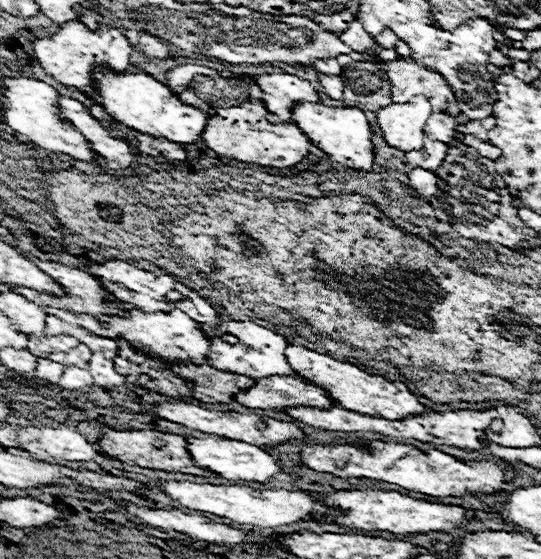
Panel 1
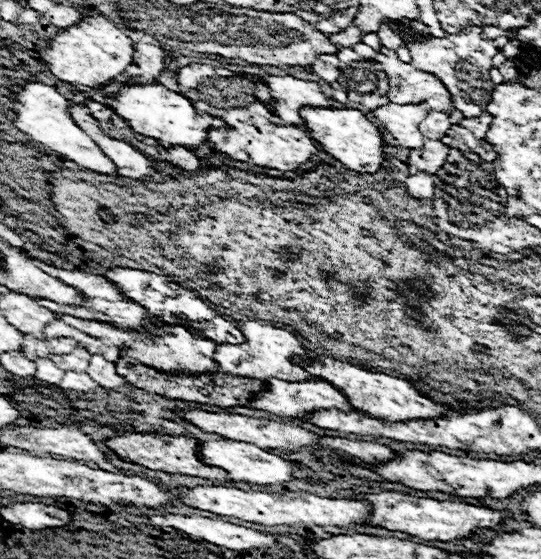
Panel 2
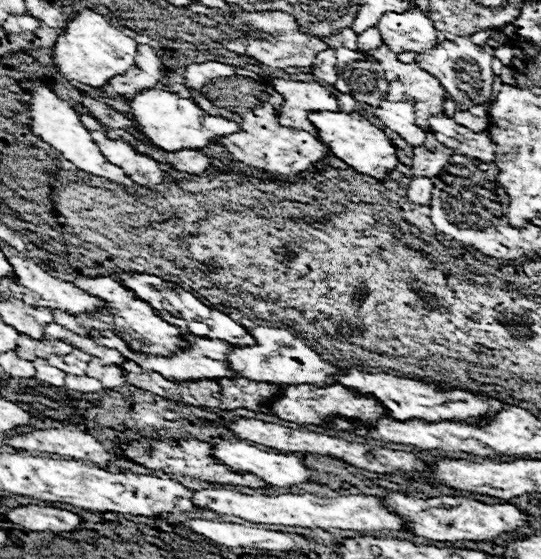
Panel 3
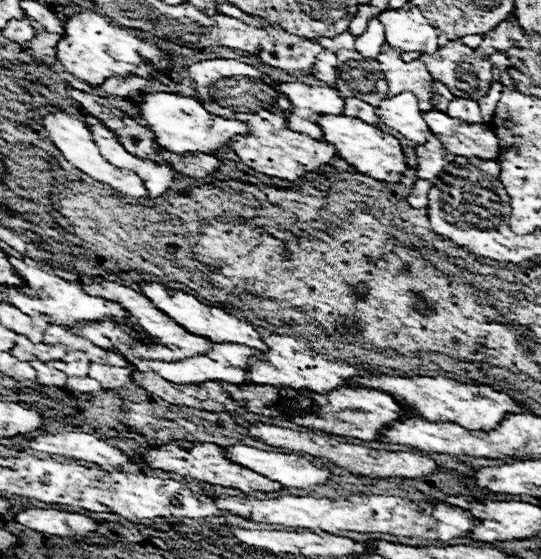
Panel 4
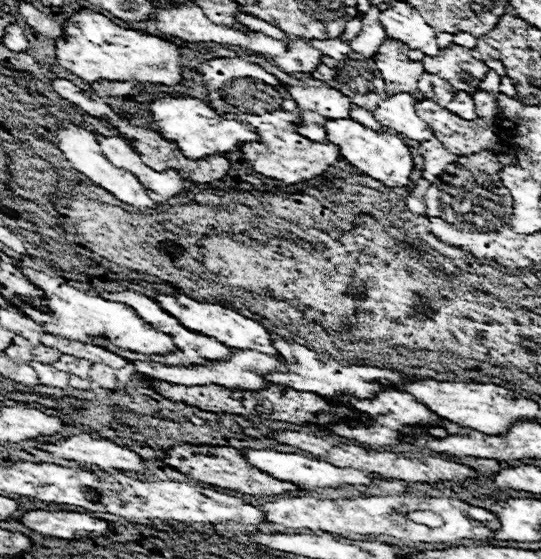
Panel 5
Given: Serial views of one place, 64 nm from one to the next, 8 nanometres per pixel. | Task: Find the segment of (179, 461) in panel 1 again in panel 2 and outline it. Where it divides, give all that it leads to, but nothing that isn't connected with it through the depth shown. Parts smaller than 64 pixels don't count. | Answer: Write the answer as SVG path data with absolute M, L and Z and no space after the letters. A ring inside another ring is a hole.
M124 432L124 434L116 434L106 440L106 446L114 454L118 454L118 458L124 462L140 464L144 468L162 470L162 472L170 472L170 474L188 474L188 476L200 476L200 478L208 478L208 480L228 480L228 474L222 468L208 468L206 464L200 462L200 458L196 454L196 444L198 444L198 440L194 440L194 438L164 436L164 434L156 434L156 432L144 432L144 434ZM152 466L162 466L162 468L152 468Z

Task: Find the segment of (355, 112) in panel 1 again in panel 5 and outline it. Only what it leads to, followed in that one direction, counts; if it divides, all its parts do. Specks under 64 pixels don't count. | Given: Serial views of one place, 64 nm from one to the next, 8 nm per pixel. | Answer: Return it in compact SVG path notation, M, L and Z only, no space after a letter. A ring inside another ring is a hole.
M352 118L326 120L324 128L326 128L328 142L336 144L340 148L340 156L344 160L348 160L352 166L356 166L362 174L366 174L390 188L408 186L408 178L410 178L410 172L414 170L414 164L412 164L408 146L398 136L386 134L386 132L376 132L372 128L364 128L360 122L356 122Z

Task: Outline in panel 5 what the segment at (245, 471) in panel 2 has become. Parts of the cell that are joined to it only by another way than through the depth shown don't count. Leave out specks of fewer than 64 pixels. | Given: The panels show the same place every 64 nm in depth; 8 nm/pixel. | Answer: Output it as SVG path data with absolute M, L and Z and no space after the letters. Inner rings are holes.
M242 448L242 454L246 456L248 464L252 464L254 468L270 474L276 480L292 482L302 488L328 488L328 486L342 486L342 484L370 486L372 480L376 478L372 474L364 474L364 472L350 470L350 468L338 468L338 466L328 464L326 460L312 460L312 458L300 456L300 454L284 454L284 452L276 452L276 450L252 450L252 448Z

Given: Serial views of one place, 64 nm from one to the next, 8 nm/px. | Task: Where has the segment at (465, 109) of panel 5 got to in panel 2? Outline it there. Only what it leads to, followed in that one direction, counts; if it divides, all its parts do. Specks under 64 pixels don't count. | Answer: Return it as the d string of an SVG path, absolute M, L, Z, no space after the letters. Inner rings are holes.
M482 114L480 118L464 118L460 122L462 128L468 128L476 138L486 138L486 132L492 126L492 116L490 114Z

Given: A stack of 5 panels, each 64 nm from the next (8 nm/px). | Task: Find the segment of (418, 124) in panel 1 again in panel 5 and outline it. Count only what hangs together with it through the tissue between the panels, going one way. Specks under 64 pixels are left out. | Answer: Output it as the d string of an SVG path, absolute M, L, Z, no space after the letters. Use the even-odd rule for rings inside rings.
M400 92L400 94L394 94L386 100L382 100L380 106L374 110L374 116L376 116L376 120L380 120L382 126L396 130L396 132L408 136L410 140L424 142L424 140L432 138L432 130L416 114L414 98L408 92Z

